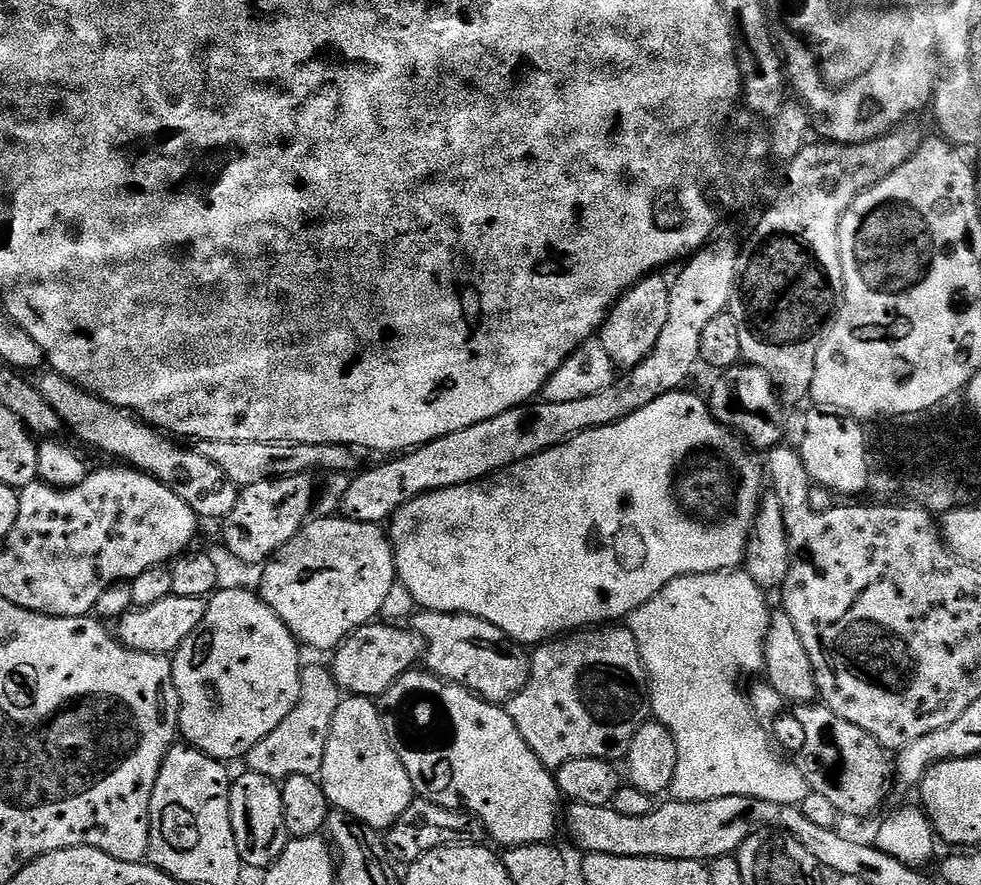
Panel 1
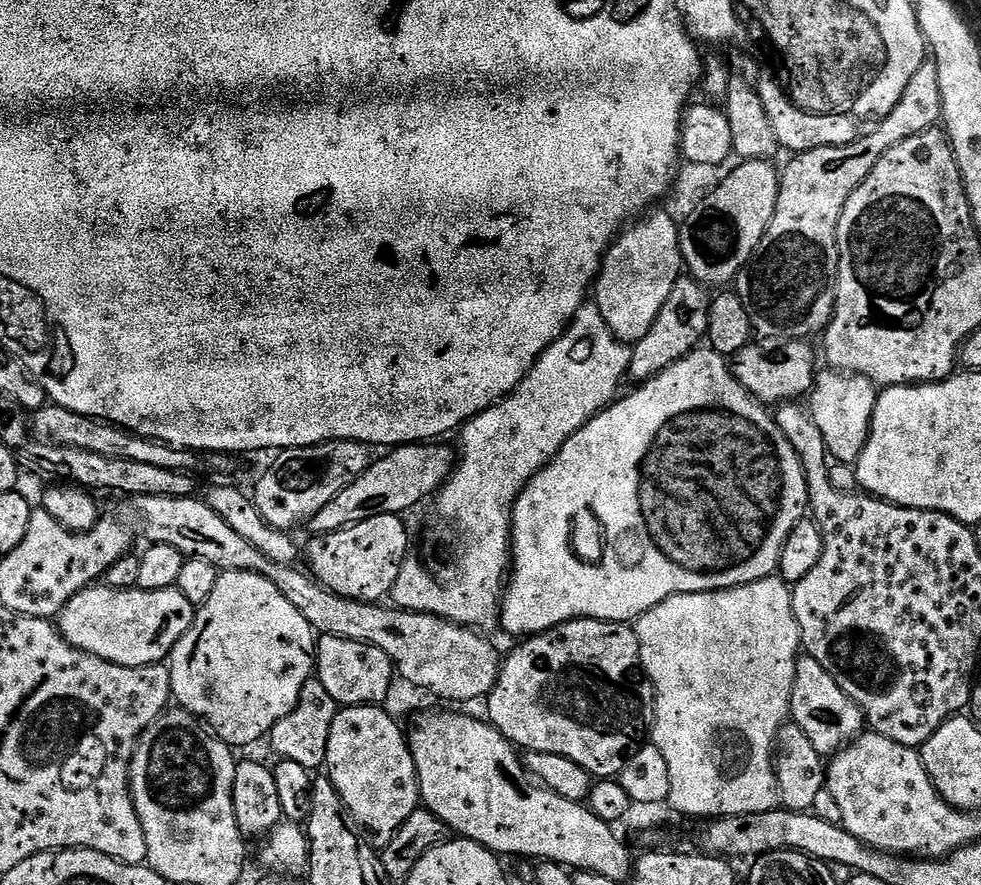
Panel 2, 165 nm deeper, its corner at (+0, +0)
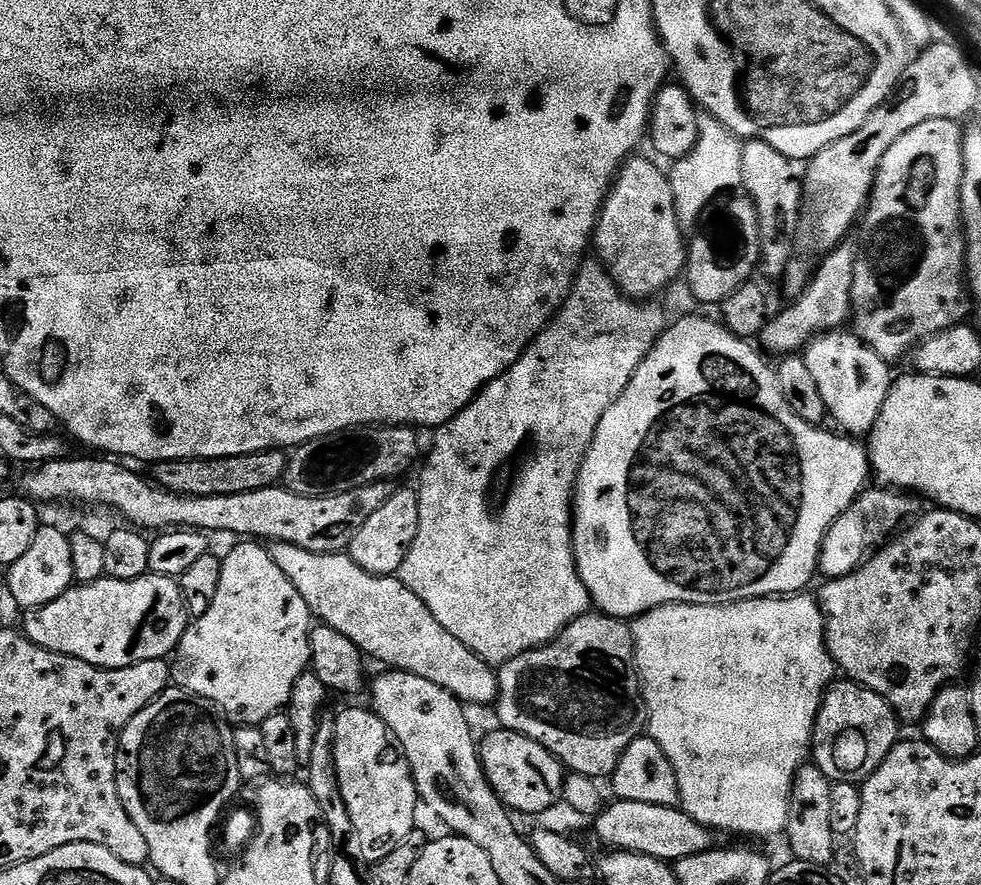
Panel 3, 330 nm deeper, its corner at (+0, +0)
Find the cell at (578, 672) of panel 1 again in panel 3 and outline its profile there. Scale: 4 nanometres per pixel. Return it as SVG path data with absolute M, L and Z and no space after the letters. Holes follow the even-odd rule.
M603 614L579 616L551 644L499 665L500 690L494 701L499 727L546 746L569 773L611 777L626 746L646 728L635 663L636 646L623 619Z

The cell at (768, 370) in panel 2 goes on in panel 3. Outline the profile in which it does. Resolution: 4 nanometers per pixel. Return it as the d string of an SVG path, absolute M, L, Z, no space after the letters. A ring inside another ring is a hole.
M845 238L827 253L828 256L815 269L808 289L791 301L789 308L773 315L766 322L758 337L758 344L765 353L773 352L776 358L803 353L808 341L825 330L835 329L852 311L852 287L854 286L854 262L858 244L855 239Z

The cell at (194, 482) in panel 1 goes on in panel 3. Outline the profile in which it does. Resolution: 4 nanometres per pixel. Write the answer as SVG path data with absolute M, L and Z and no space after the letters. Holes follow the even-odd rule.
M273 543L268 548L268 553L270 554L270 558L274 558L274 566L278 566L278 570L282 570L282 574L286 574L286 578L290 578L290 586L294 586L294 590L298 590L298 594L302 594L302 598L306 602L308 609L312 611L313 617L321 625L338 630L338 634L346 634L346 638L350 638L350 642L354 642L354 646L358 646L361 653L369 661L377 660L378 663L384 664L380 666L383 666L385 669L397 672L409 672L418 678L426 678L426 682L434 682L434 686L444 688L450 695L468 706L471 706L471 704L491 705L495 701L496 694L500 690L500 681L497 673L494 671L493 665L486 663L481 656L474 654L466 646L462 646L462 642L458 642L458 638L454 638L454 634L450 634L450 630L446 630L442 626L442 622L438 622L438 618L434 618L434 614L430 614L430 610L418 598L418 594L411 592L396 576L375 576L374 574L370 574L366 570L362 570L362 566L354 563L352 557L344 552L311 552L310 550L302 550L302 546Z

